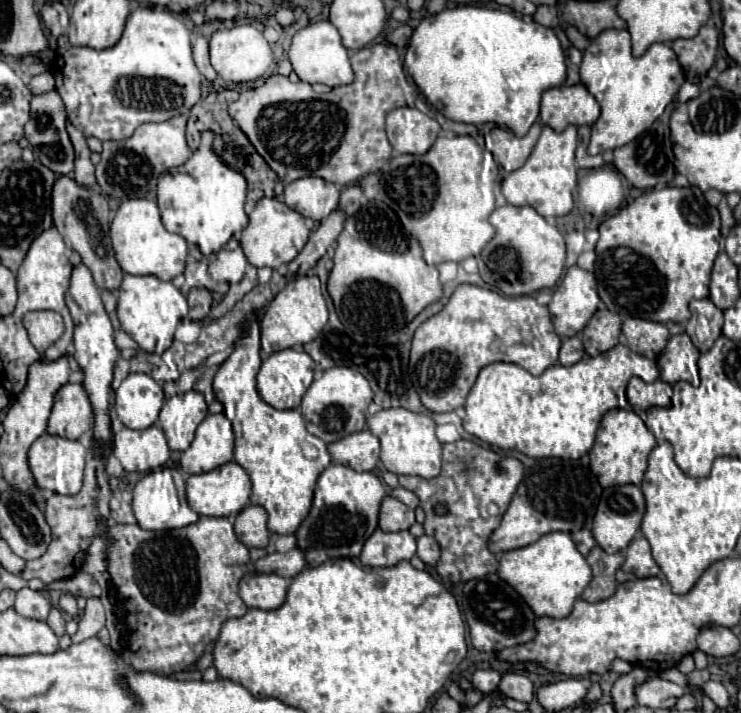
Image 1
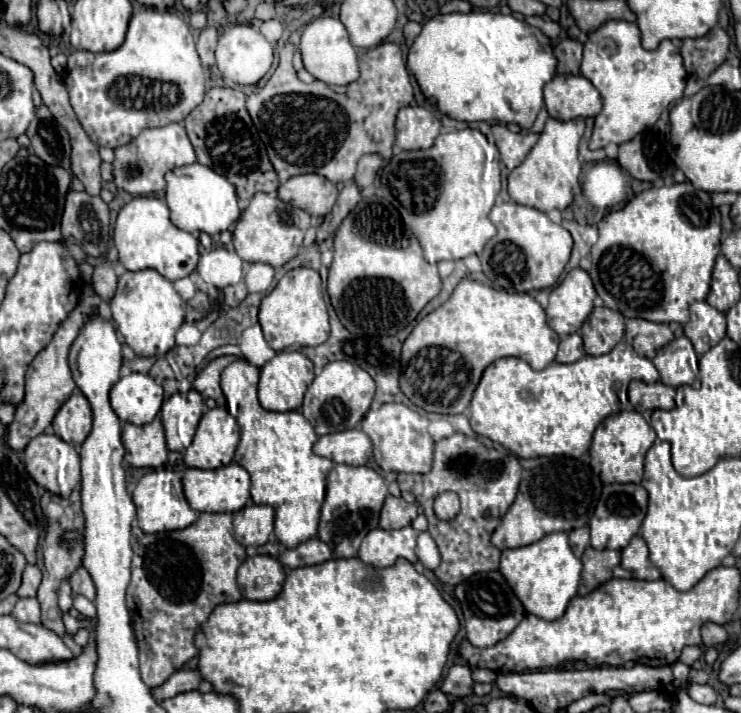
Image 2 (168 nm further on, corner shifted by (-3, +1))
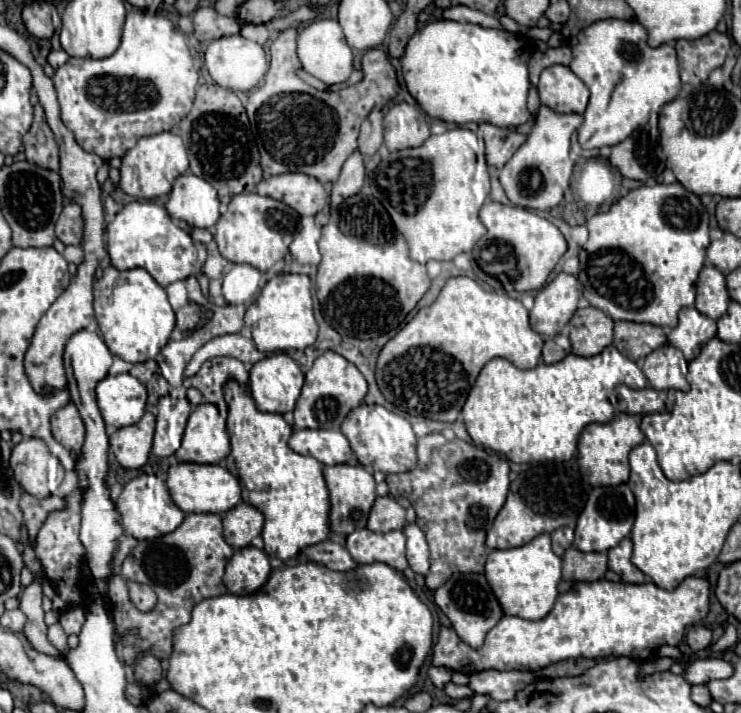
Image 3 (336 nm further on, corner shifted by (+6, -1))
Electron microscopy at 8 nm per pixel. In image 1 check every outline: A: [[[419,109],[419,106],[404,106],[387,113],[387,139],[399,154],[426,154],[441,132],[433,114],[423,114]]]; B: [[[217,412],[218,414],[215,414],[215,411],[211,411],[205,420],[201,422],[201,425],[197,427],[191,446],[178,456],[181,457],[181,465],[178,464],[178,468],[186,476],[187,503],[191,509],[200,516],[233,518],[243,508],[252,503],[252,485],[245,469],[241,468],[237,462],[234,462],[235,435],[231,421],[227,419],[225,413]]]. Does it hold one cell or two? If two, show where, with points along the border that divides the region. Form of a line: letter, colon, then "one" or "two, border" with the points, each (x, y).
A: one
B: two, border (233, 461), (227, 461), (223, 465), (219, 465), (209, 471), (188, 474), (186, 476)

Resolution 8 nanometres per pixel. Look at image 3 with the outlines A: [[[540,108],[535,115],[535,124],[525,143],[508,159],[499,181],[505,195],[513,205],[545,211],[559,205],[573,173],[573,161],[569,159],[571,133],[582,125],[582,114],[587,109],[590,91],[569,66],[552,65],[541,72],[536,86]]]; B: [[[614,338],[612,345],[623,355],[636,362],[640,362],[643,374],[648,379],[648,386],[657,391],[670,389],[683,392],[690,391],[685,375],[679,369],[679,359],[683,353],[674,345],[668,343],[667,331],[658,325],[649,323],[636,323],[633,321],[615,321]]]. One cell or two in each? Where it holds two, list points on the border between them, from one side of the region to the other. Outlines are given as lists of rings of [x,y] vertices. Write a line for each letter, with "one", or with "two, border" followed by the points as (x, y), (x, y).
A: two, border (541, 104), (548, 106), (555, 112), (577, 112), (581, 115)
B: two, border (667, 342), (665, 341), (639, 361)

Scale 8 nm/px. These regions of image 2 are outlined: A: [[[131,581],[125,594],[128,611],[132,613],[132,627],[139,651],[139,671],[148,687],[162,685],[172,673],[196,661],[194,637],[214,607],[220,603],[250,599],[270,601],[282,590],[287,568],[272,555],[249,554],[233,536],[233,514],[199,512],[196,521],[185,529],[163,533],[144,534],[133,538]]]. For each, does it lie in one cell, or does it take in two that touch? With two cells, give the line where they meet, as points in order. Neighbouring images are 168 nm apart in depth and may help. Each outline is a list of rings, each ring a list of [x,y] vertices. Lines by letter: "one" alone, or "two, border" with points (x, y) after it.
A: two, border (248, 553), (236, 570), (235, 581), (242, 597)

